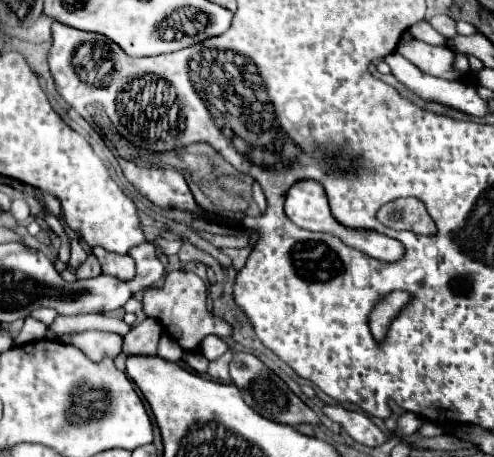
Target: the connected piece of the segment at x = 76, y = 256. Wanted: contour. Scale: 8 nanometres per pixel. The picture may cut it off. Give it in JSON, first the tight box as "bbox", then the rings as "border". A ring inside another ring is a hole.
{"bbox":[69,239,87,269],"border":[[[75,239],[69,241],[69,247],[71,247],[71,267],[77,269],[87,259],[87,253],[81,249],[79,241],[75,241]]]}

